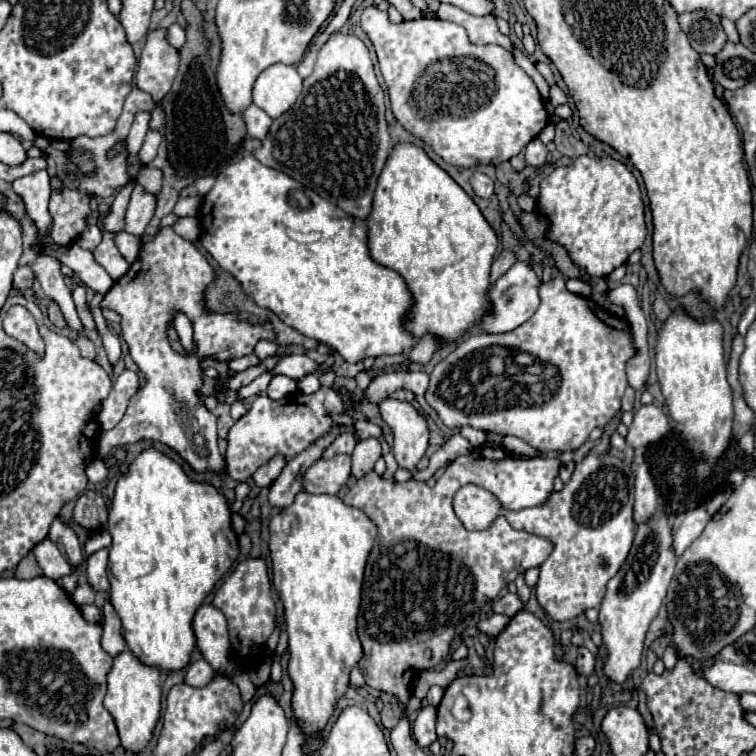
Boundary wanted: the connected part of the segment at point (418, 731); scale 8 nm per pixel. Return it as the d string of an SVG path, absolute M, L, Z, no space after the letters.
M425 706L417 714L417 718L413 722L413 738L421 748L427 748L431 742L437 740L435 720L437 720L437 708L435 706Z

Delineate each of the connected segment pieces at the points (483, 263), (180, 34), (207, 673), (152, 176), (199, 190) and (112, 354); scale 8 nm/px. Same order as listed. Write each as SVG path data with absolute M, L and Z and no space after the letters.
M397 142L391 148L385 168L377 180L367 230L371 258L381 266L399 272L407 286L411 286L415 306L409 310L405 328L413 336L421 338L431 332L441 338L441 346L447 346L465 332L473 330L479 318L491 308L485 290L489 288L489 270L497 250L497 236L467 192L443 168L437 166L421 146Z
M173 24L167 28L167 40L171 46L175 46L179 50L179 46L185 44L185 30L179 24Z
M201 658L193 664L189 664L189 668L185 672L185 684L201 688L201 686L207 686L213 676L215 676L215 670Z
M141 166L137 172L137 182L151 194L157 194L161 190L161 170L151 166Z
M211 176L211 178L199 178L199 180L195 180L193 186L185 188L181 196L205 196L213 188L213 184L215 184L215 176Z
M93 317L96 328L102 337L103 345L111 364L115 365L121 356L121 343L118 336L114 335L107 327L104 317Z

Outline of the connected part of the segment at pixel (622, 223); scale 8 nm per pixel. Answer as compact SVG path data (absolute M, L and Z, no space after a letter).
M579 156L569 166L555 168L553 174L541 180L539 198L535 210L549 220L547 238L561 244L571 256L573 264L583 268L589 276L609 276L617 266L625 264L629 254L641 248L645 240L645 218L641 190L631 170L613 158L589 158Z

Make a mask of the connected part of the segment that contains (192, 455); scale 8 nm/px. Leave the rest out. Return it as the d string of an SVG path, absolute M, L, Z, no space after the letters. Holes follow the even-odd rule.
M159 226L153 240L141 244L139 258L131 264L129 272L105 294L101 306L111 308L121 316L121 336L129 346L133 362L145 374L145 384L131 396L121 422L111 430L101 432L95 458L103 460L111 448L147 438L177 450L197 472L221 472L225 468L217 448L217 418L199 398L203 386L201 362L205 358L229 362L247 356L259 340L273 342L277 334L271 322L251 324L239 320L235 312L207 312L203 304L205 288L215 278L215 270L193 242L175 234L171 226ZM179 312L183 312L193 326L195 348L187 352L173 350L167 338L167 328Z

